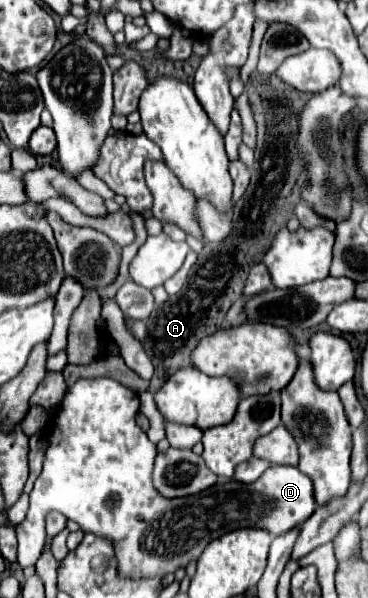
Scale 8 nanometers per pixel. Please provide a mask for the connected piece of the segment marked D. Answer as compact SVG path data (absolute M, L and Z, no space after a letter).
M112 378L78 380L66 392L56 416L54 434L48 440L42 474L38 476L34 490L30 492L30 510L24 522L16 526L18 564L22 568L34 566L42 554L42 544L46 540L44 516L50 510L58 510L64 516L70 516L70 520L74 520L84 532L92 532L96 536L110 540L116 552L118 576L132 580L168 576L174 574L178 568L186 568L188 562L198 560L202 550L212 542L212 534L216 540L232 530L258 526L278 536L312 516L316 508L312 482L306 474L302 474L294 466L270 466L256 482L250 484L236 480L220 480L218 484L194 496L182 496L172 500L160 496L152 486L156 444L152 444L146 432L142 432L140 426L136 424L138 408L140 408L138 396Z

